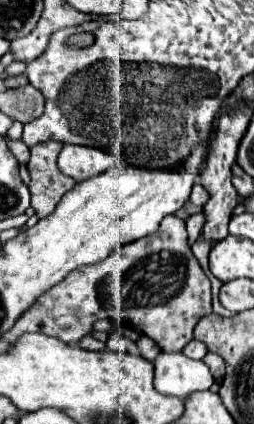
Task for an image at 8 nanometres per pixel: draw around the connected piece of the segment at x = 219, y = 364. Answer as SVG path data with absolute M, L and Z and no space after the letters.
M209 352L207 358L203 358L203 362L209 366L209 370L211 370L213 378L215 378L215 384L219 384L223 380L223 374L225 374L225 362L223 362L223 358L217 356L217 354L213 354L213 352Z

